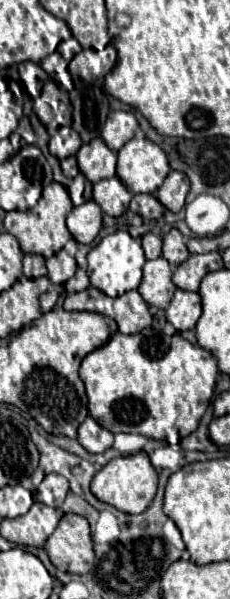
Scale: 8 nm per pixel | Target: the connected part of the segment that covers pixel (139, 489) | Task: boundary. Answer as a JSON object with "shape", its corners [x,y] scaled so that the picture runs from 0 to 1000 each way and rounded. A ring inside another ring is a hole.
{"shape":[[[600,755],[600,758],[574,758],[574,761],[522,761],[522,765],[496,765],[478,768],[400,801],[400,825],[548,855],[548,858],[617,858],[643,845],[652,845],[652,835],[670,831],[670,821],[678,821],[678,808],[687,808],[687,795],[652,775],[652,765],[635,755]]]}

